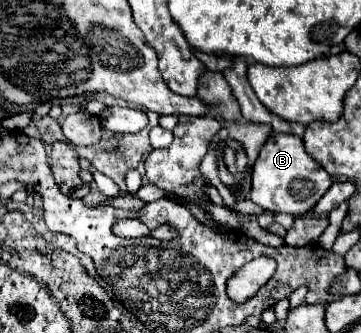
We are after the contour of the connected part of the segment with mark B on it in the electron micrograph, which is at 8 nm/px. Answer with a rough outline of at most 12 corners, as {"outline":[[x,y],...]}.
{"outline":[[273,133],[249,199],[301,217],[331,187],[301,137]]}

